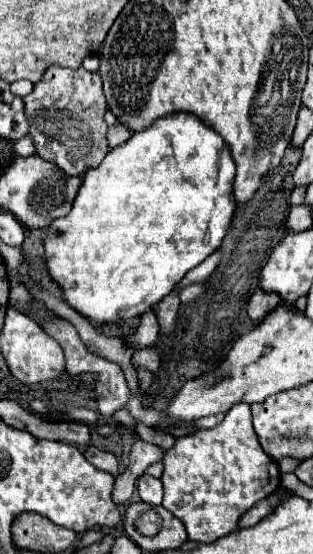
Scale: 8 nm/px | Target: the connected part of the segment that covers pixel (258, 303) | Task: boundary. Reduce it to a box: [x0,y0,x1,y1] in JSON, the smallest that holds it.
[248,289,280,325]

